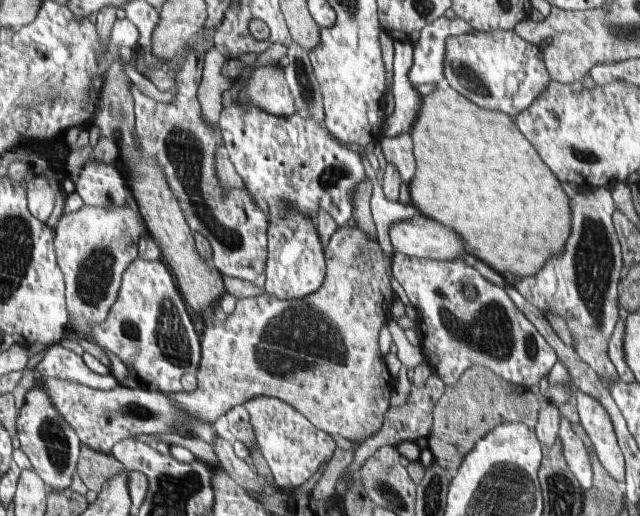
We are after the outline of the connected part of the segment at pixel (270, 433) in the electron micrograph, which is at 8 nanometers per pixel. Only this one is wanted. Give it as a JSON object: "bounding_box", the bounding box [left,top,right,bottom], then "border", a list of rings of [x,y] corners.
{"bounding_box":[243,396,337,488],"border":[[[261,396],[249,399],[243,406],[251,416],[259,449],[281,488],[301,487],[303,483],[311,481],[321,465],[327,465],[327,461],[333,457],[337,445],[331,433],[315,427],[298,408],[286,400]]]}

